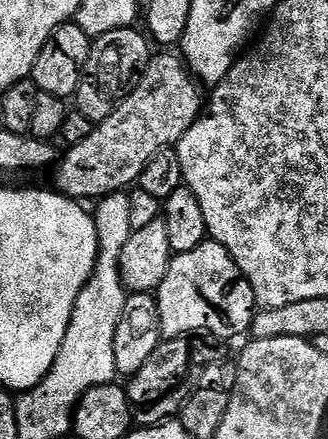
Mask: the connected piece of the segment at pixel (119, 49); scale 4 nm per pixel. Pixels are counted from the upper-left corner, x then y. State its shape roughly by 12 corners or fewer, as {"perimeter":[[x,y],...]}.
{"perimeter":[[136,26],[95,37],[74,97],[93,126],[140,81],[153,49]]}

